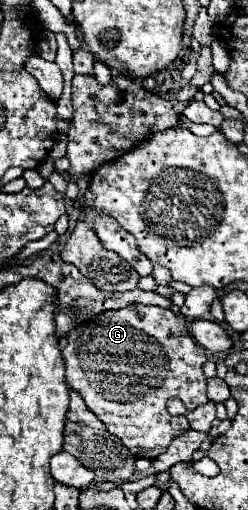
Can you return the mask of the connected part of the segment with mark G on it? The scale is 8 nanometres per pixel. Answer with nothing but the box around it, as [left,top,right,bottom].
[62,304,208,460]

